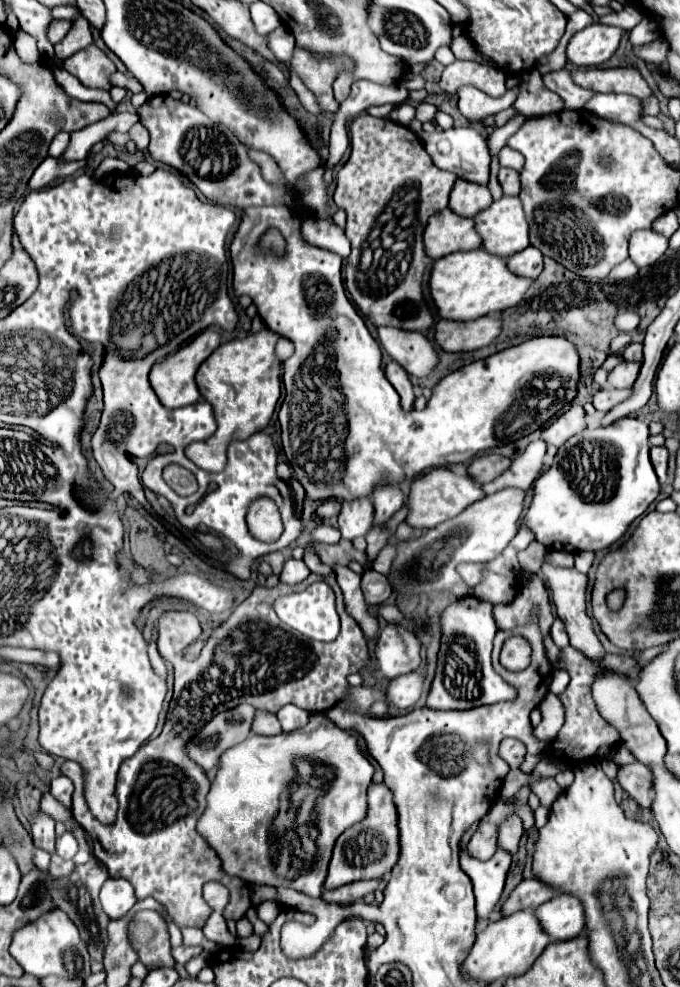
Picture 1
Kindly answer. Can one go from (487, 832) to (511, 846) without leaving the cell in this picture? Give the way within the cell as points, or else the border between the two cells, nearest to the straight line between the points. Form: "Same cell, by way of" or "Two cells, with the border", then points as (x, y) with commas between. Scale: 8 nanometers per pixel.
Two cells, with the border (498, 847), (498, 831), (501, 824), (511, 816), (517, 815), (523, 818), (525, 832)

